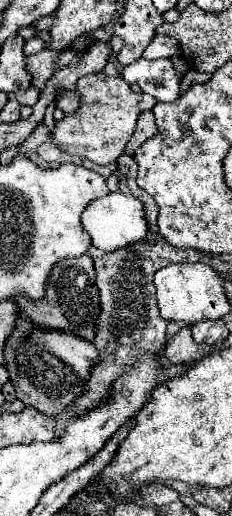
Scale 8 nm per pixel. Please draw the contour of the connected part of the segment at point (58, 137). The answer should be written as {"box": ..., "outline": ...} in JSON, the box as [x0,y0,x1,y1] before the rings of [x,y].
{"box":[54,73,156,165],"outline":[[[104,73],[86,75],[78,81],[76,91],[80,93],[80,109],[78,113],[66,115],[62,121],[56,123],[54,143],[66,153],[86,157],[98,165],[112,163],[116,161],[118,155],[124,153],[124,147],[134,133],[138,115],[154,109],[156,105],[154,97],[132,91],[130,85],[120,75],[118,77],[106,77]]]}

